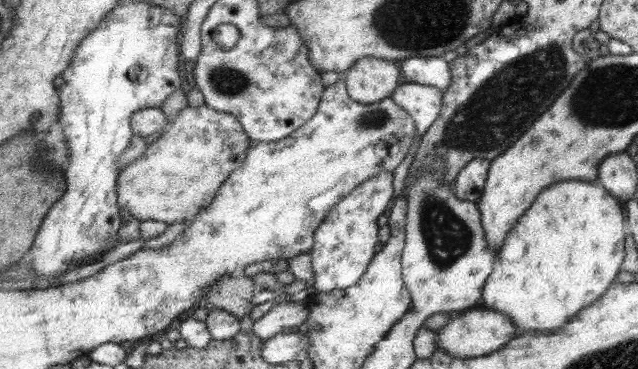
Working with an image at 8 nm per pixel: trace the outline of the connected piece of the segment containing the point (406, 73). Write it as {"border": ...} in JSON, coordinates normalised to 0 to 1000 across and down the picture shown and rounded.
{"border":[[[691,152],[643,157],[625,168],[630,182],[632,209],[638,222],[672,230],[694,247],[708,220],[708,206],[701,182],[702,173]]]}

